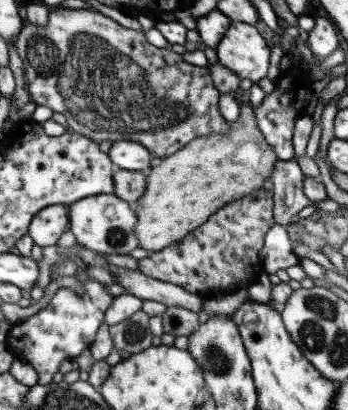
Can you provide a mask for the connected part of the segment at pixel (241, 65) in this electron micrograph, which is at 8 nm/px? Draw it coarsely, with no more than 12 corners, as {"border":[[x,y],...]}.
{"border":[[232,21],[216,56],[239,78],[267,76],[271,49],[255,25]]}

